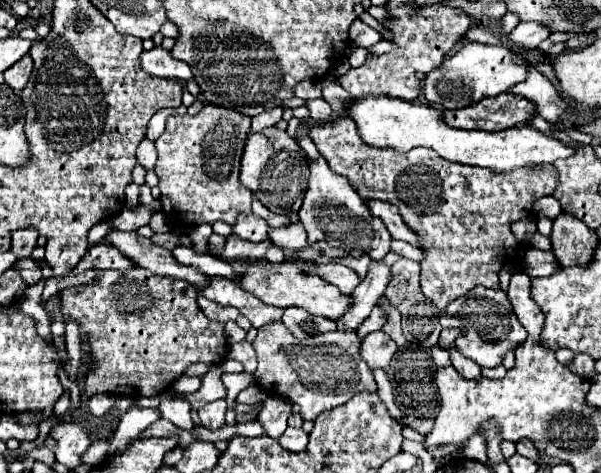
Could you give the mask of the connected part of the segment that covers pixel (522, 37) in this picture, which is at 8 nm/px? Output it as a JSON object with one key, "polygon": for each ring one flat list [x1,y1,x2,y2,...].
{"polygon":[[520,22,510,34,508,40,516,46,524,48,536,48,542,40,546,40,552,34,552,30,540,22]]}

